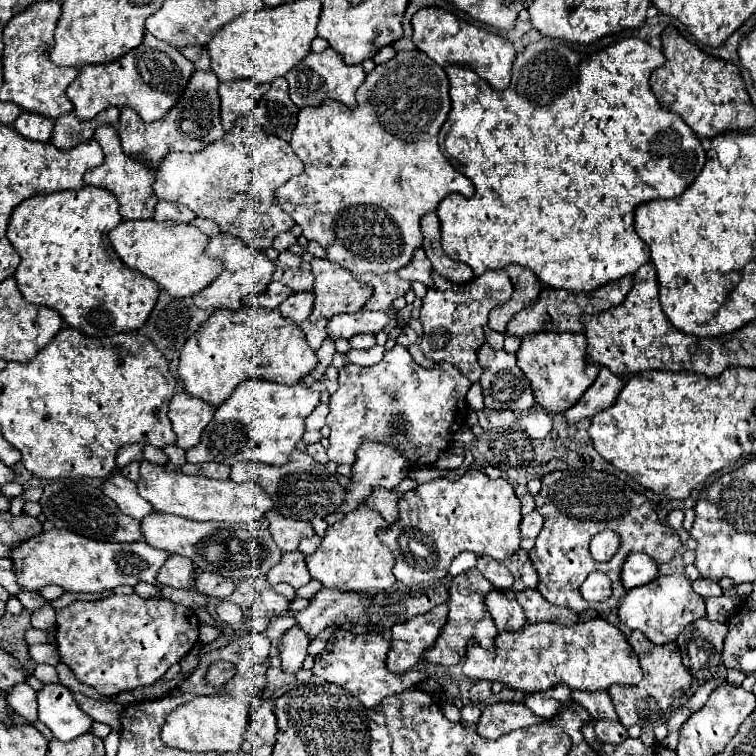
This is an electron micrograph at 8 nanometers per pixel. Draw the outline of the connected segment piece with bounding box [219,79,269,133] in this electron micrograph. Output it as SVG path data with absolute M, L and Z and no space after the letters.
M237 79L227 81L219 85L219 97L221 97L221 123L223 129L229 133L235 125L235 119L241 115L247 115L257 101L267 93L269 85L259 85L251 79Z

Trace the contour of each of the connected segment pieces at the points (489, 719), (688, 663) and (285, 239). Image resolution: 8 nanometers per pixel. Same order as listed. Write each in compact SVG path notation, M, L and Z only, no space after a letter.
M493 703L485 707L479 723L477 733L485 739L499 739L519 727L545 723L541 717L531 713L523 703Z
M707 617L693 621L679 635L677 645L681 649L683 665L695 679L709 681L715 677L721 665L725 635L727 635L727 625L711 623Z
M285 231L285 233L279 233L279 235L273 239L273 245L271 245L271 247L281 253L281 251L285 251L289 245L293 245L295 241L297 241L295 235L293 235L291 231Z

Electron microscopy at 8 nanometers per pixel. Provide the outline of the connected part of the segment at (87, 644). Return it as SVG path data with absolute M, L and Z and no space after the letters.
M111 595L101 601L75 601L69 607L57 609L57 649L61 661L75 673L79 683L93 687L103 697L113 697L123 691L153 685L165 671L179 663L195 645L199 635L197 615L169 599L143 599L139 595Z

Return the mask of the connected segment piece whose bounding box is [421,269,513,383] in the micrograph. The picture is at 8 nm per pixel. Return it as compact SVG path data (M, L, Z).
M485 271L475 281L457 285L441 275L435 275L435 285L427 291L421 307L421 349L431 361L447 361L455 365L473 383L479 381L483 369L477 363L477 349L485 343L483 327L487 325L487 315L495 305L503 305L513 295L513 285L507 273Z

